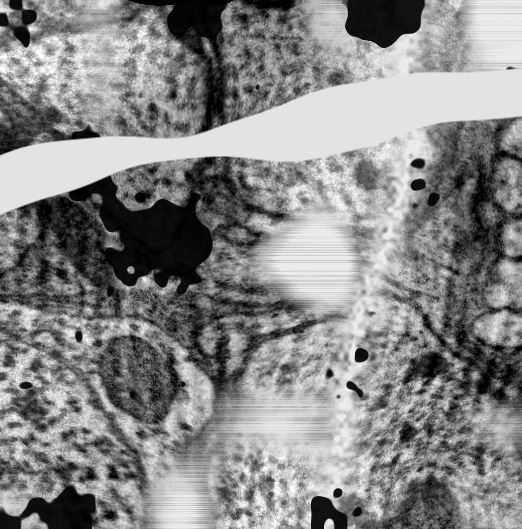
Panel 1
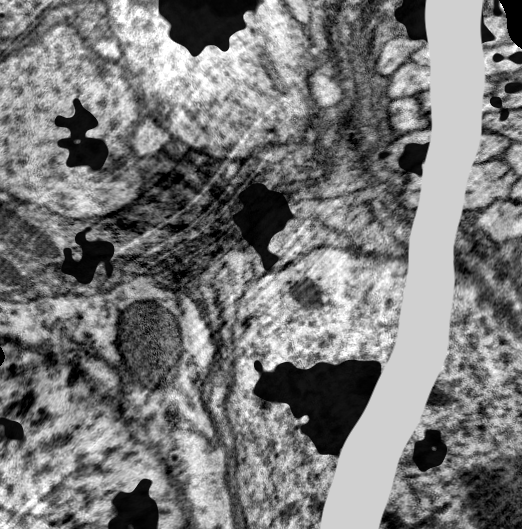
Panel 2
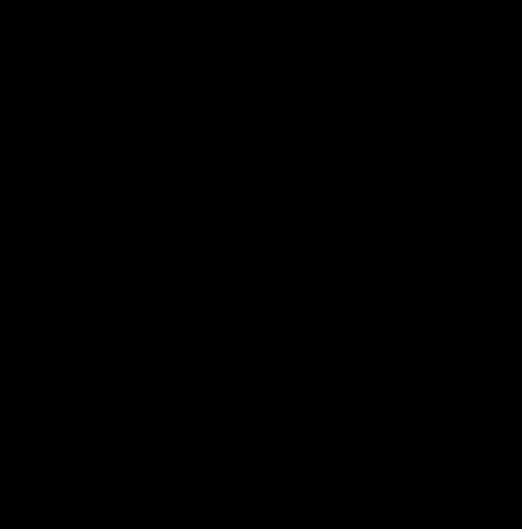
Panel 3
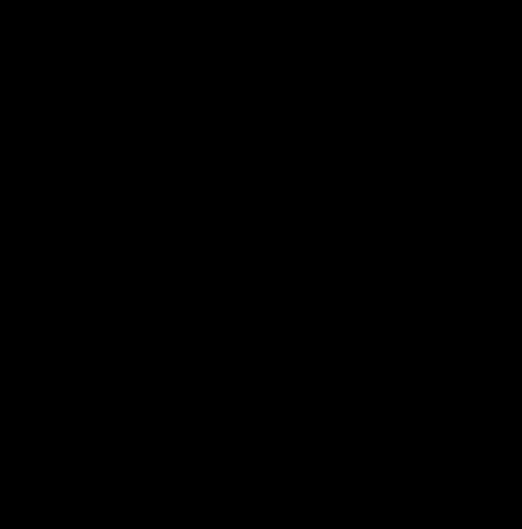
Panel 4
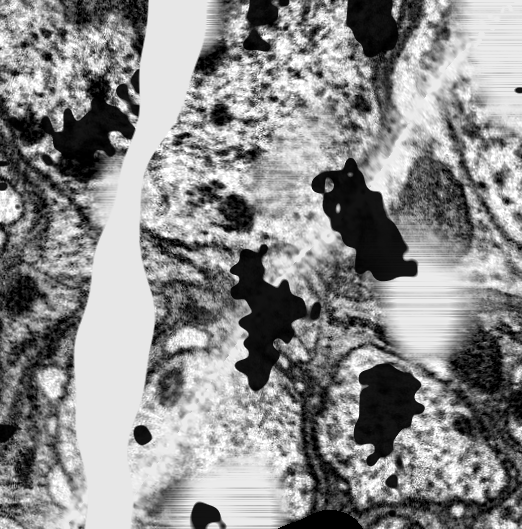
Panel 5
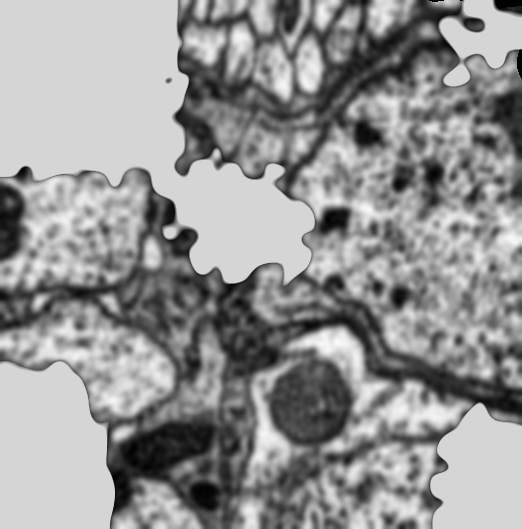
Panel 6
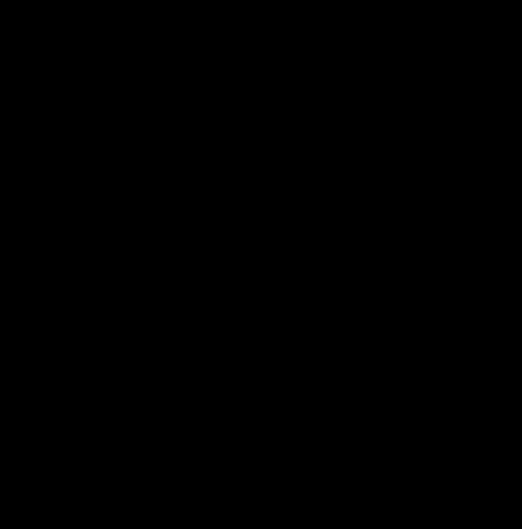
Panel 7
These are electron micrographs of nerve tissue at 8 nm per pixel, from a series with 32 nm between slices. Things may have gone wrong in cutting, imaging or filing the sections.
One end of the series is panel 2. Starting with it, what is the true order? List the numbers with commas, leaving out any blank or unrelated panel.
2, 6, 1, 5

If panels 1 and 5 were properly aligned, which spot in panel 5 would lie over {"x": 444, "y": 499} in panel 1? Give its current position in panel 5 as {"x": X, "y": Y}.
{"x": 67, "y": 2}

